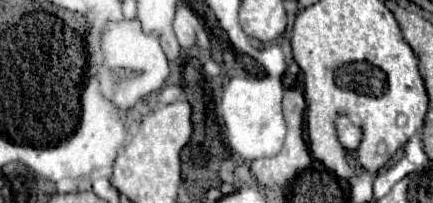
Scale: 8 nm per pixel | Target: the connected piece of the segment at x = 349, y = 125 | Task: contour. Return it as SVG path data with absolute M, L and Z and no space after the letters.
M339 114L335 120L335 128L337 128L337 140L341 142L341 146L345 150L357 150L361 140L363 140L363 130L361 126L357 126L349 116Z

